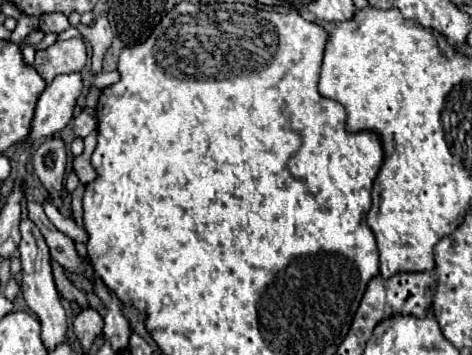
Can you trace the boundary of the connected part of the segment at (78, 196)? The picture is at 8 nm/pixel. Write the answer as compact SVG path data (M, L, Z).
M80 183L74 191L72 191L72 213L74 213L74 221L78 225L82 225L82 195L84 195L84 185Z

